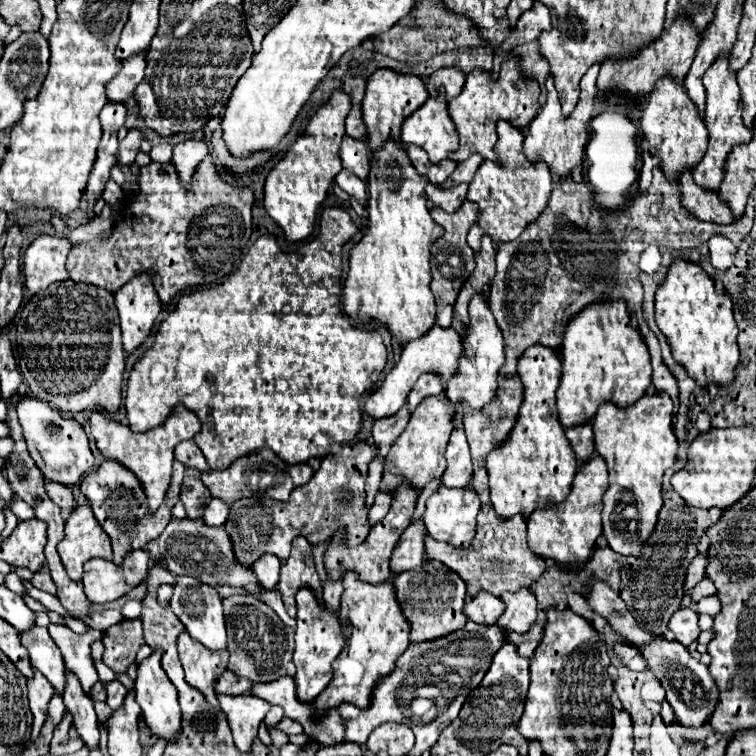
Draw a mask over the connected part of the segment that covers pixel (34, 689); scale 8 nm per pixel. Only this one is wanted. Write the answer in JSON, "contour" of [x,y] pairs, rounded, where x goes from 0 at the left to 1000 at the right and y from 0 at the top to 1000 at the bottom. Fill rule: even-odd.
{"contour":[[[44,884],[44,897],[36,899],[36,910],[38,910],[38,934],[46,947],[44,976],[49,976],[52,966],[62,950],[62,929],[70,921],[70,910],[67,910],[67,905],[62,905],[62,897],[57,892],[46,889],[46,884]]]}

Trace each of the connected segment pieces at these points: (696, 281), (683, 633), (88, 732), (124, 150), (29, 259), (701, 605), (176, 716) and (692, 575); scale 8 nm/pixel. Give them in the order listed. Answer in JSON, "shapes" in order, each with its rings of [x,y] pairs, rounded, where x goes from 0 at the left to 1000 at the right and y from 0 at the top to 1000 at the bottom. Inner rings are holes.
{"shapes":[[[[896,341],[866,386],[866,423],[890,463],[890,474],[906,484],[925,511],[967,508],[978,479],[975,429],[964,386],[948,386],[940,365],[919,347]]],[[[898,804],[885,820],[885,833],[903,854],[911,854],[914,849],[922,847],[927,836],[922,828],[922,812],[914,804]]],[[[89,886],[89,910],[83,915],[83,929],[97,944],[97,958],[107,974],[107,979],[123,992],[131,987],[131,966],[128,966],[128,944],[123,937],[123,926],[110,915],[104,897]]],[[[171,172],[171,177],[160,185],[157,190],[157,201],[155,201],[155,217],[176,217],[181,201],[184,201],[184,193],[189,188],[189,177],[187,172]]],[[[52,310],[41,320],[30,341],[30,368],[41,389],[57,386],[65,376],[91,368],[91,360],[86,354],[91,331],[91,317],[78,312]]],[[[933,788],[919,799],[919,810],[922,812],[938,812],[946,815],[951,810],[951,794],[946,788]]],[[[202,860],[202,865],[192,873],[187,873],[181,878],[181,899],[179,899],[179,926],[187,934],[189,944],[192,944],[192,955],[194,960],[218,979],[226,979],[234,968],[237,968],[237,958],[239,958],[239,939],[234,931],[234,913],[226,905],[226,899],[221,899],[221,892],[216,889],[216,881],[210,878],[210,860]]],[[[922,735],[922,738],[911,746],[911,751],[909,751],[909,762],[906,762],[906,772],[903,772],[903,780],[906,780],[906,783],[911,783],[911,780],[930,765],[930,754],[933,754],[933,749],[935,749],[933,735]]]]}

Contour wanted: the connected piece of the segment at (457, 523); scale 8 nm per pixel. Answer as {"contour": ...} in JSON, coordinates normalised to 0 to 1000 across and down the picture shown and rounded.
{"contour":[[[581,643],[581,648],[565,661],[565,675],[560,680],[560,690],[565,696],[565,706],[575,714],[602,720],[607,725],[618,725],[628,712],[628,693],[636,664],[623,646],[591,646]]]}

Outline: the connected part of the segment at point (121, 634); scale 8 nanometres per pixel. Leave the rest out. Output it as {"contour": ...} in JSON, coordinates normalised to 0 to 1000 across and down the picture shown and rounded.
{"contour":[[[163,820],[136,836],[136,876],[149,889],[165,889],[179,876],[181,860],[192,852],[184,820]]]}

